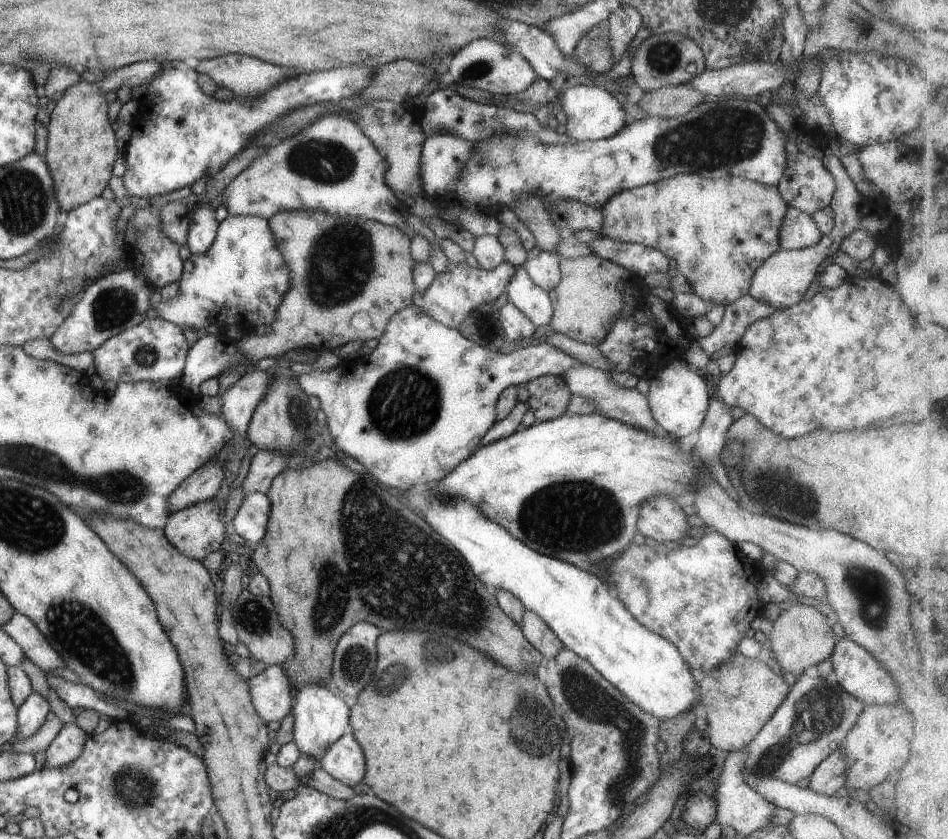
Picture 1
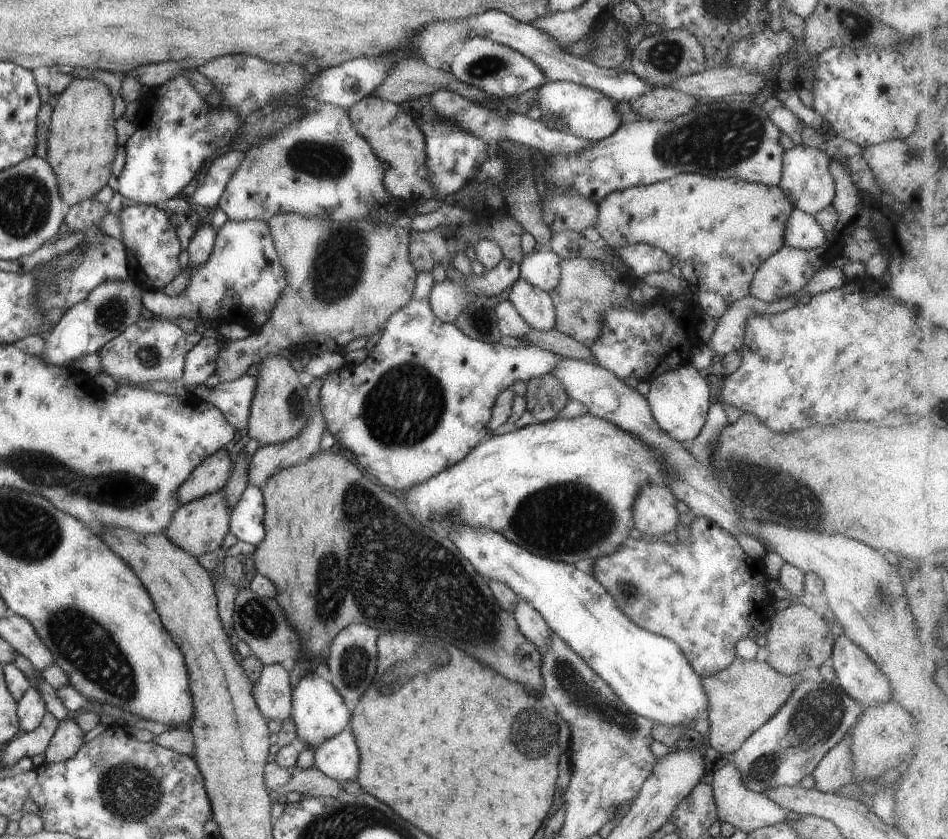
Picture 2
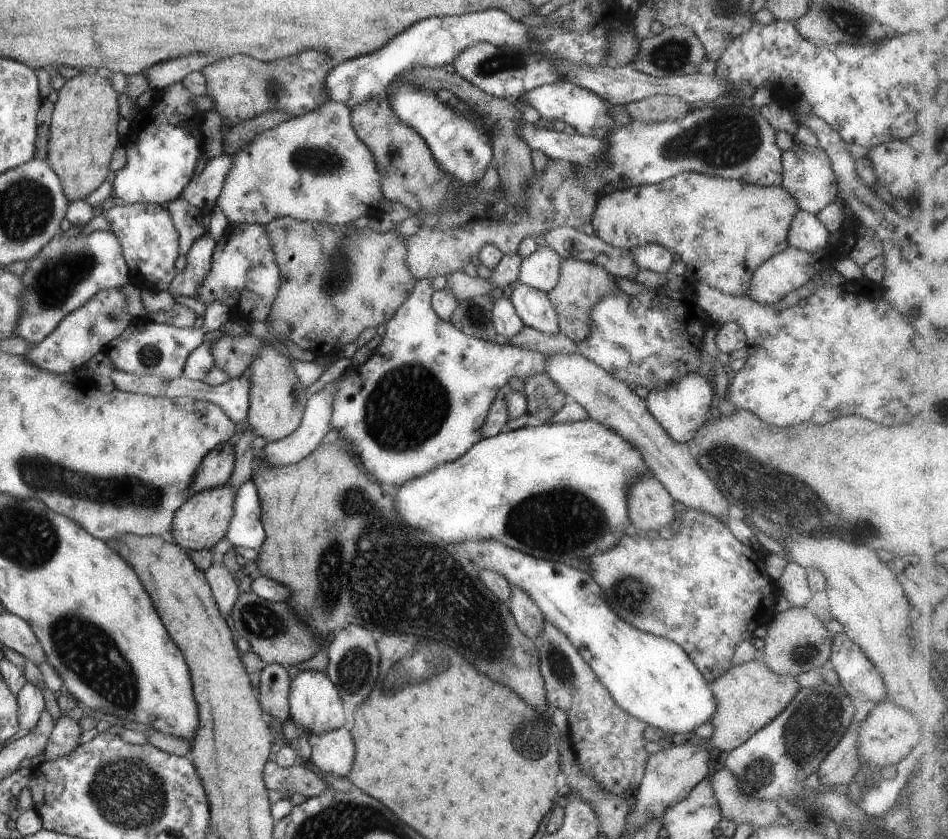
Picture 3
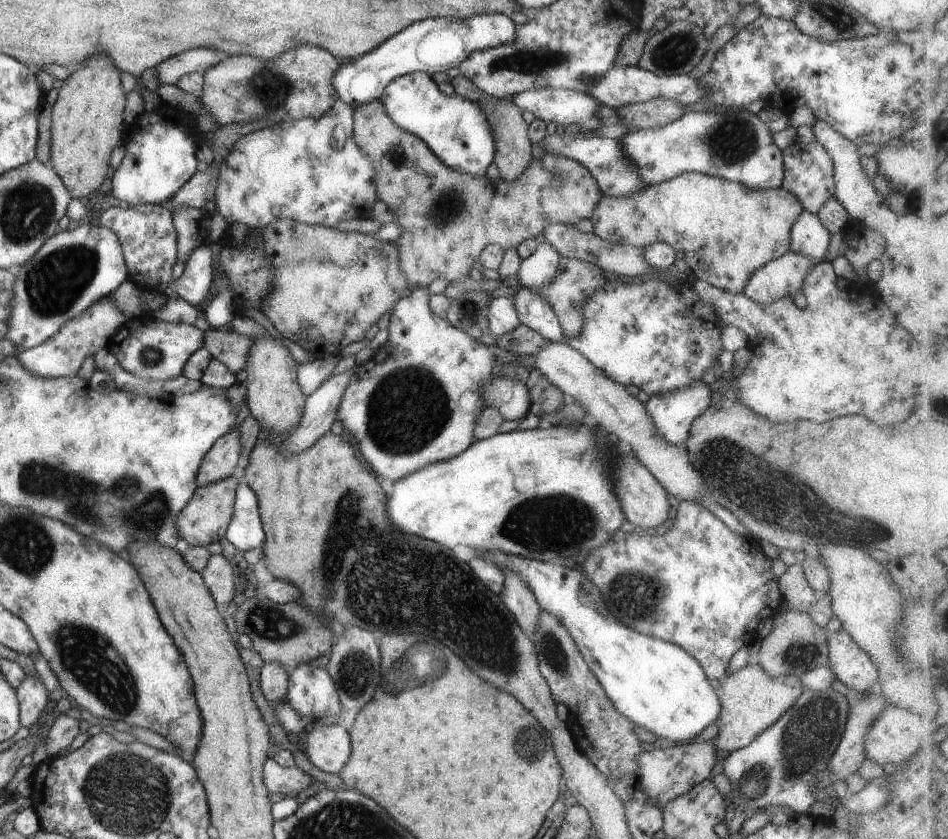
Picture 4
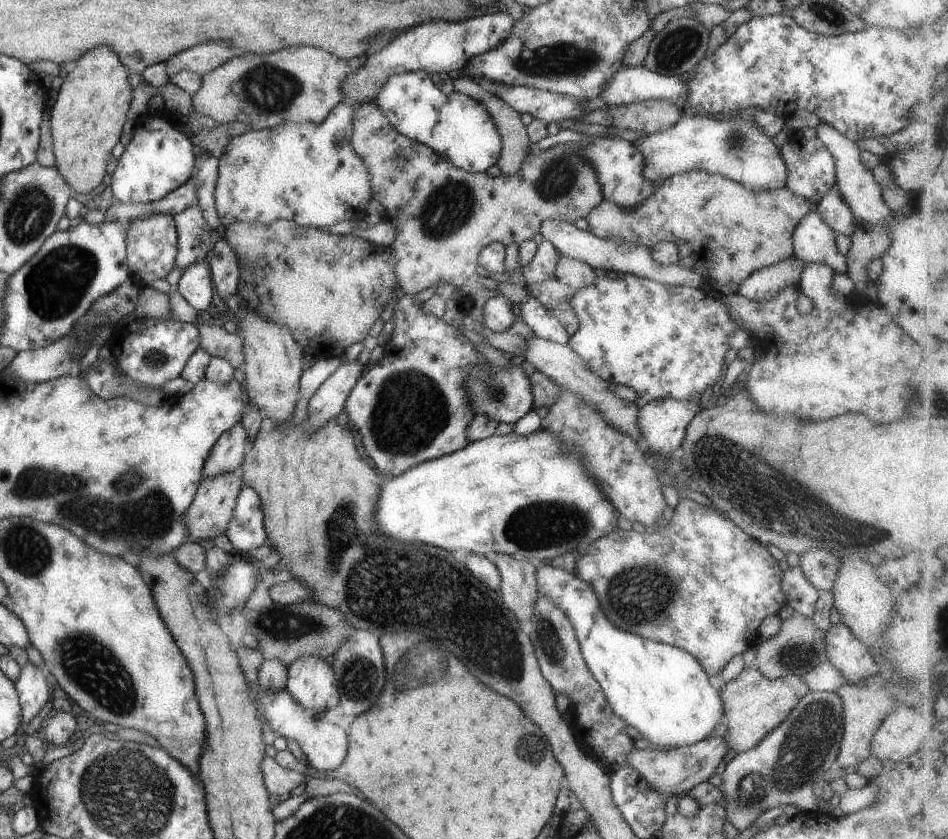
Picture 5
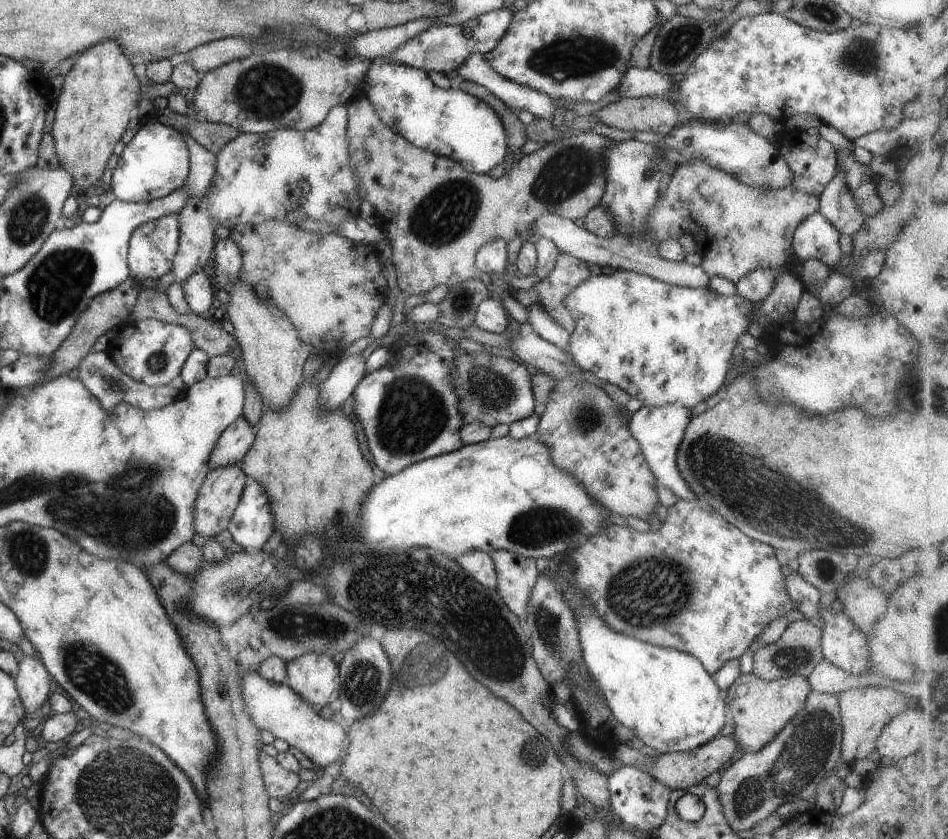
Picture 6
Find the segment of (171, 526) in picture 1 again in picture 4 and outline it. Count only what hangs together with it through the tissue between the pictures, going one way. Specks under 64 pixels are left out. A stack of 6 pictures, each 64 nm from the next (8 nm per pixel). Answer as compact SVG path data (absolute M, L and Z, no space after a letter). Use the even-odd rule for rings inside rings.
M227 477L220 481L197 487L188 503L177 513L175 526L178 532L180 545L204 547L215 543L225 534L227 525L233 514L234 494L239 480Z

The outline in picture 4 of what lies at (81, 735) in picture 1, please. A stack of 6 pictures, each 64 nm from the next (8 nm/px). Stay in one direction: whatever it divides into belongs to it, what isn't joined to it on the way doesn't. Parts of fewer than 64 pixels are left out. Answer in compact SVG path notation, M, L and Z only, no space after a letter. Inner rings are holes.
M64 713L58 714L49 725L49 729L45 730L43 744L50 759L58 755L61 750L67 749L73 738L80 733L80 726L78 720Z

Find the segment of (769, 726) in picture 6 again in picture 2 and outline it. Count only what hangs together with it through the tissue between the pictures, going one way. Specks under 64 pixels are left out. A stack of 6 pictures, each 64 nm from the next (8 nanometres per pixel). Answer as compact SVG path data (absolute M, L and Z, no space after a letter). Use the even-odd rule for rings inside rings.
M735 656L724 669L711 676L702 677L700 681L707 693L707 742L713 750L728 754L737 750L751 734L767 722L795 688L789 676L779 674L765 661L743 660Z

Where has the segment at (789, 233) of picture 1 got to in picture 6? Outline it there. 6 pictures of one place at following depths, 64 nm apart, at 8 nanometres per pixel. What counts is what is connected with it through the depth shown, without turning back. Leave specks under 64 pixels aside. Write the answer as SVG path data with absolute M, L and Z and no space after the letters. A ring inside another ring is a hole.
M817 210L807 215L795 227L791 250L803 262L815 259L831 268L842 256L837 238L839 238L837 230Z

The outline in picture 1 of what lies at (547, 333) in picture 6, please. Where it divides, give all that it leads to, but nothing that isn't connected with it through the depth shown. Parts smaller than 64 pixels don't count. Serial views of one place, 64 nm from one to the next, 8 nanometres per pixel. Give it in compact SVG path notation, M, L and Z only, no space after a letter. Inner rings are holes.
M523 265L515 266L514 273L504 290L508 300L535 326L544 326L552 315L552 306L547 292L541 290L525 272Z

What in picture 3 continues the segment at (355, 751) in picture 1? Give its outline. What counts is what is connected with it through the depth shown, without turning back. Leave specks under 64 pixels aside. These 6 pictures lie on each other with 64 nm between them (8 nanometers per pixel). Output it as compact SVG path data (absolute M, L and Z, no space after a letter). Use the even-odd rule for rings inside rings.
M341 726L310 739L310 762L325 774L345 777L354 757L350 731Z

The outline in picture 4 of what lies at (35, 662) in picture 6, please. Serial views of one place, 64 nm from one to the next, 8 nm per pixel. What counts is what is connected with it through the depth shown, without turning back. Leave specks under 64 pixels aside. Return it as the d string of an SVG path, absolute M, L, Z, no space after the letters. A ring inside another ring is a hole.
M24 675L24 679L18 684L16 688L16 697L20 699L20 721L23 729L28 729L31 724L36 722L41 716L41 711L45 708L52 697L43 687L39 681L39 676Z

